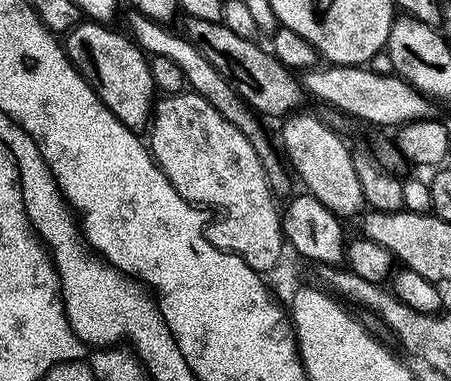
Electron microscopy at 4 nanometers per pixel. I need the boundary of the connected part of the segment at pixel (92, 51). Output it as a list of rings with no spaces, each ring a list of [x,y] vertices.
[[[81,22],[63,37],[64,52],[82,74],[82,78],[98,94],[98,98],[106,105],[126,127],[133,130],[147,129],[153,115],[154,97],[157,95],[156,87],[150,74],[149,57],[137,47],[135,41],[123,31],[115,32],[114,27],[107,23]]]

